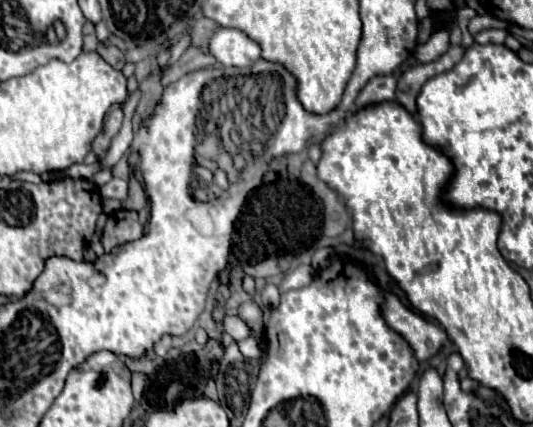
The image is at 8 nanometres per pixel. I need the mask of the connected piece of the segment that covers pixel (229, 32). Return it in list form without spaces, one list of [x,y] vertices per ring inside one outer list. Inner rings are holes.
[[[219,28],[209,40],[209,52],[223,66],[239,68],[247,68],[261,58],[259,44],[235,28]]]

